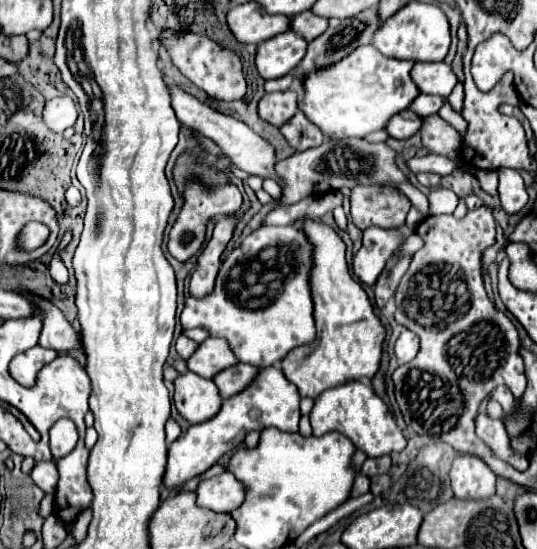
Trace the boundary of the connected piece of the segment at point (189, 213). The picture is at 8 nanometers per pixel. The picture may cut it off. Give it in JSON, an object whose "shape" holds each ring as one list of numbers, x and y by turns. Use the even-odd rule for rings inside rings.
{"shape":[[188,180,186,182,186,188,182,192,182,198,184,198,184,204,182,204,182,210,178,214,178,220,174,222,174,226,170,228,170,236,168,236,168,252,180,260,180,262,186,262,190,258,194,258,204,242,206,242,206,224,210,218,218,216,218,214,234,214,236,210,240,210,242,206,242,200,240,200,240,190,236,184,232,182,226,182,224,186,204,186,198,180],[182,230,190,230,190,234,194,234,194,242,190,242,190,246,182,246,182,242,178,242,178,238,182,238]]}

